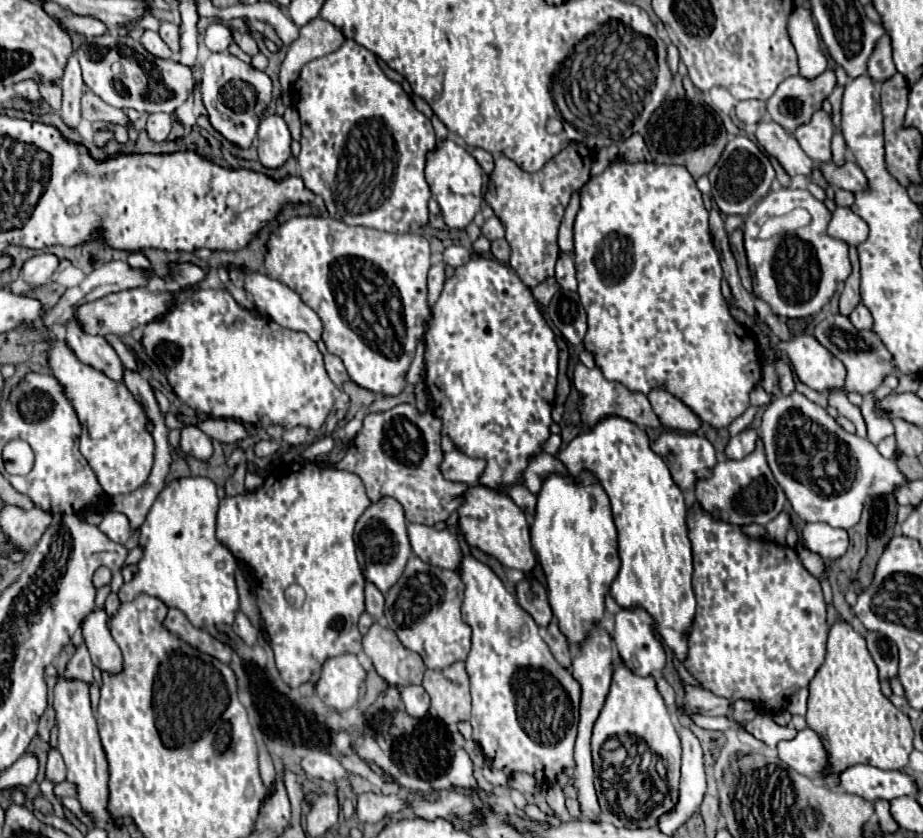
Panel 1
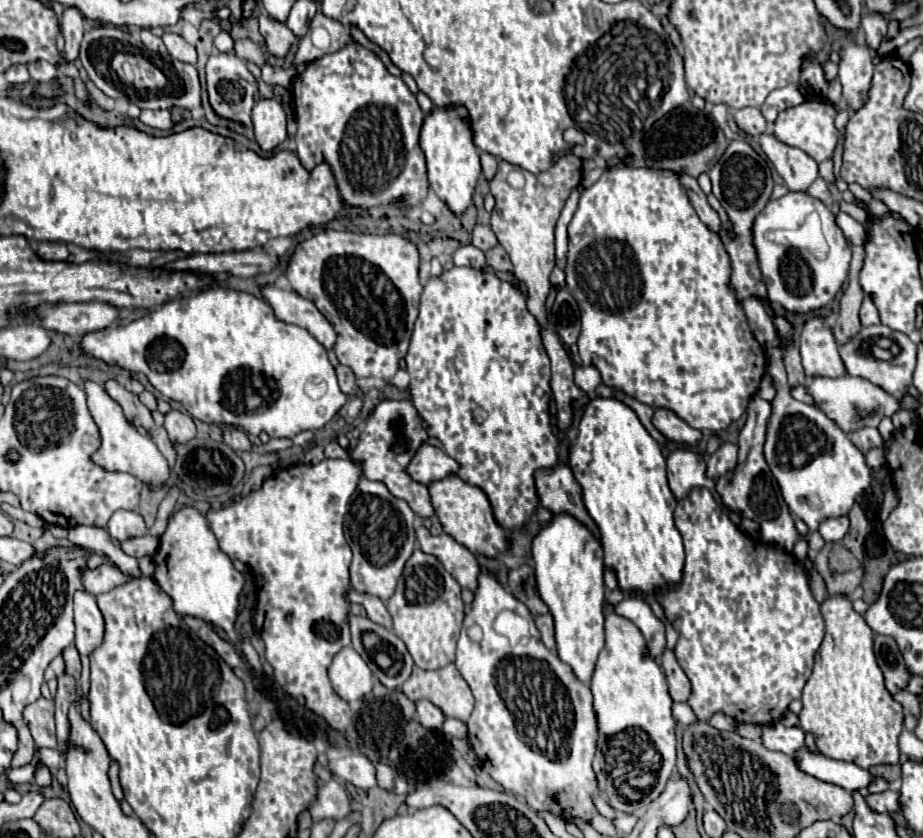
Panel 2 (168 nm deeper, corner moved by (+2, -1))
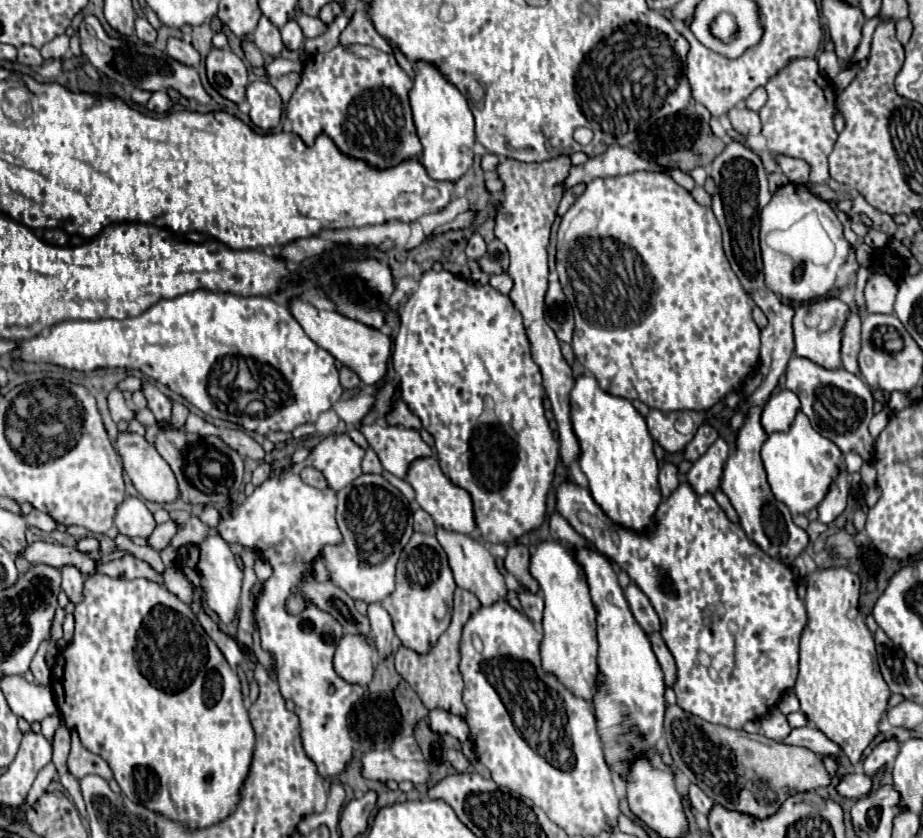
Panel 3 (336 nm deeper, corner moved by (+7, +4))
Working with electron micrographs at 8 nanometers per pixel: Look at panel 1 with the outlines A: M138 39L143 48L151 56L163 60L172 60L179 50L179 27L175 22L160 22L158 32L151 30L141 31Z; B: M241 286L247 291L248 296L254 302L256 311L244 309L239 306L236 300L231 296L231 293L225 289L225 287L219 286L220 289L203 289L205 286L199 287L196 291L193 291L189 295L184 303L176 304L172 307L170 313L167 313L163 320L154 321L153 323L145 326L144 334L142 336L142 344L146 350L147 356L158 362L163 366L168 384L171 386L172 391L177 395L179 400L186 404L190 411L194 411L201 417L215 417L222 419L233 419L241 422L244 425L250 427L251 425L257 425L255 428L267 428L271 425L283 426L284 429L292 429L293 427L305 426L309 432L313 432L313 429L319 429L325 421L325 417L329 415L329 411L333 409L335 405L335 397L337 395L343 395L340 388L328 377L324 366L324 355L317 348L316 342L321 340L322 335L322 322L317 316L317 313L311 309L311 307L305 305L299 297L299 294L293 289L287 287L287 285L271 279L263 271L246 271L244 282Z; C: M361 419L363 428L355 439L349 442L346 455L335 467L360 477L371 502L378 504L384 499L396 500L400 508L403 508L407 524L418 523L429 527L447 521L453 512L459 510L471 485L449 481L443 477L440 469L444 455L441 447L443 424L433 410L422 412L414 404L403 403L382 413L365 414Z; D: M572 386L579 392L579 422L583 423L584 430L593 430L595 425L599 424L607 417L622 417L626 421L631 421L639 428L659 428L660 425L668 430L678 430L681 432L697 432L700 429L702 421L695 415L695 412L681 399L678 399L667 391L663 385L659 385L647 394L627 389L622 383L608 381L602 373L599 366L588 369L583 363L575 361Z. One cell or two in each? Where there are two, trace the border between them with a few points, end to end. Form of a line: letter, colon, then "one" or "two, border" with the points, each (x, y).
A: two, border (158, 31), (158, 35), (173, 56)
B: two, border (256, 311), (267, 315), (280, 326), (302, 331), (316, 341)
C: one
D: two, border (647, 396), (650, 406), (661, 424)

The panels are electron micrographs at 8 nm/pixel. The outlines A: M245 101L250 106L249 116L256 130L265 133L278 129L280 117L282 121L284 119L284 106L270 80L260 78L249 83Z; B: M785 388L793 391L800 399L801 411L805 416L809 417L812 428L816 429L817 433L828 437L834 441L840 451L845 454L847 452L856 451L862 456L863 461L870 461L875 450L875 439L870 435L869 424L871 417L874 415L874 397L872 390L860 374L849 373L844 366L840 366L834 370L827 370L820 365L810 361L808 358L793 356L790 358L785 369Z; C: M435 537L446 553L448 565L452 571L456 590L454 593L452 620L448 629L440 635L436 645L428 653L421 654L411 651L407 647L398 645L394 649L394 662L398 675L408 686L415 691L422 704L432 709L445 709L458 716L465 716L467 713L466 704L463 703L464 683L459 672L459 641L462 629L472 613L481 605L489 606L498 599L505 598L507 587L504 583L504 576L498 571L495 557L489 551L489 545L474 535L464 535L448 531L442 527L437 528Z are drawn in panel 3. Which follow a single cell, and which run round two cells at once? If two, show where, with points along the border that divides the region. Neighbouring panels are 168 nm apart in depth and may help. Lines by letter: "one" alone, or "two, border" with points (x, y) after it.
A: one
B: one
C: two, border (457, 587), (469, 590), (481, 604)

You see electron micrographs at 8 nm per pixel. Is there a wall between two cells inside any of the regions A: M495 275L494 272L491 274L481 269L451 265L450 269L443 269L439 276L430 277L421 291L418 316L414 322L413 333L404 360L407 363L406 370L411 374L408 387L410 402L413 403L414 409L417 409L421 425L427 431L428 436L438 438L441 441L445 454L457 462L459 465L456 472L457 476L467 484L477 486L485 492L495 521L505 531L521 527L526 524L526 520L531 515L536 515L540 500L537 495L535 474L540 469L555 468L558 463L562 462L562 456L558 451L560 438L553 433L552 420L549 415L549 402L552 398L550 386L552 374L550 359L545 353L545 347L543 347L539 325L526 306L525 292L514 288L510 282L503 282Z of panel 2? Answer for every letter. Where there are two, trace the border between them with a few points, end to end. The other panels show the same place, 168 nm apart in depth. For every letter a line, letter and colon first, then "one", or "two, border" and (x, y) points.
A: one

